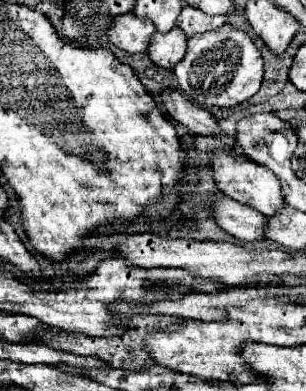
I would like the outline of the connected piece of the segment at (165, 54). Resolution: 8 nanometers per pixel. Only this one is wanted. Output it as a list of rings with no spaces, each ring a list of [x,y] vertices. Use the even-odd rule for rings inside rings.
[[[173,27],[169,33],[153,33],[147,53],[157,67],[173,69],[187,49],[187,37],[179,27]]]

